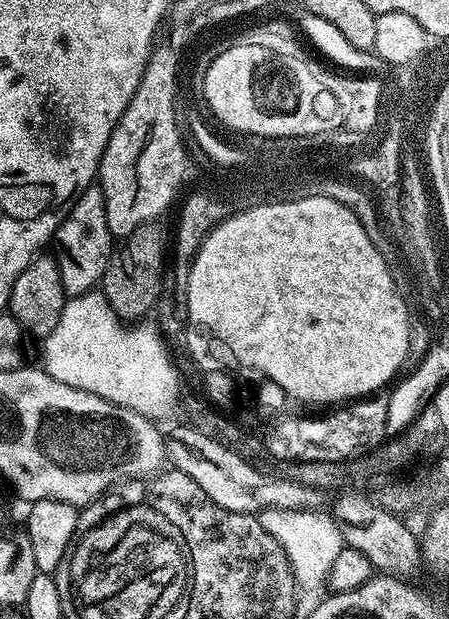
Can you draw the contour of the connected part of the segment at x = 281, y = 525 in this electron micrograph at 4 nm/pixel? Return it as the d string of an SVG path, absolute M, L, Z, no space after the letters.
M307 511L270 515L265 518L264 524L276 539L276 543L284 547L284 555L288 555L288 563L294 572L297 588L325 590L333 564L336 563L336 557L344 548L342 526L337 520L331 514L329 517L326 511Z

